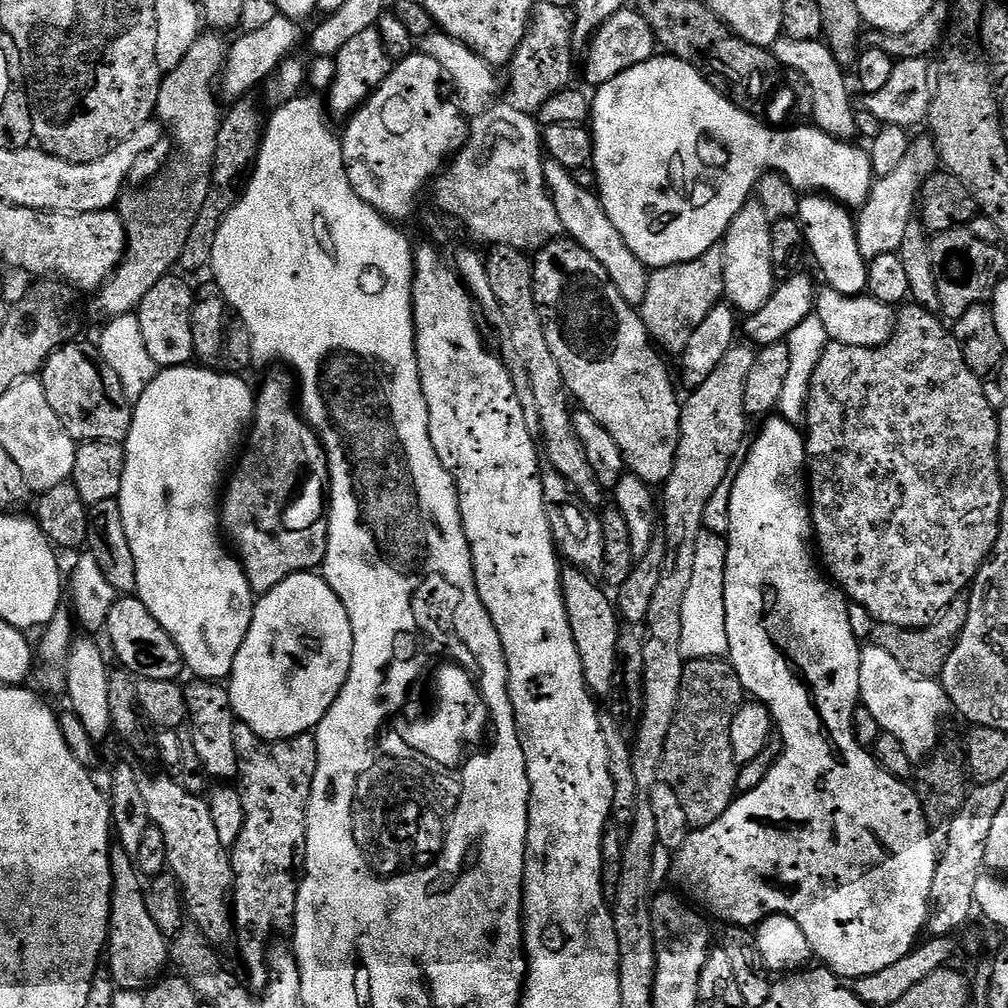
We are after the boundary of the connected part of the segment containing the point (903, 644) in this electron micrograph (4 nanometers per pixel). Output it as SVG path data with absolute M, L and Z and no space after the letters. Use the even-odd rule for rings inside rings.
M958 598L924 628L873 623L870 644L878 650L886 650L886 654L890 654L890 658L894 658L894 662L898 662L898 666L902 666L902 670L906 670L911 676L938 678L946 666L946 658L950 658L958 642L961 630L966 626L967 617L967 599Z

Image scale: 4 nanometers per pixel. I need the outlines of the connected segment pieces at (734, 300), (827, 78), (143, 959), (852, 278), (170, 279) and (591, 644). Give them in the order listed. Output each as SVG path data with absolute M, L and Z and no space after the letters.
M750 198L734 214L728 231L724 234L722 247L724 250L724 295L727 303L736 309L737 313L747 314L762 310L772 297L777 286L776 271L772 266L772 251L770 250L770 234L772 219L762 210L756 199Z
M781 38L770 49L773 56L787 70L798 70L798 74L806 77L810 82L812 102L810 111L814 119L815 127L824 131L827 136L833 136L839 140L849 142L857 139L856 114L857 109L852 108L852 96L848 93L848 80L846 70L834 58L834 54L824 43L818 40L789 40Z
M119 846L113 847L111 852L111 882L106 964L117 989L140 992L161 975L159 972L164 966L167 967L170 946L146 909L144 884L135 859Z
M808 194L801 199L798 213L800 229L804 231L804 243L807 251L816 259L820 272L824 275L823 283L829 288L838 290L838 294L847 296L859 296L868 291L868 265L858 250L858 238L856 237L856 221L853 213L843 204L839 204L827 194Z
M169 274L162 277L142 298L135 311L138 326L142 326L142 339L146 342L146 350L150 358L154 358L157 369L182 368L193 363L194 330L192 329L192 311L196 305L196 292L180 274Z
M565 567L560 573L560 585L570 622L570 634L574 638L574 646L578 646L578 658L582 658L582 674L588 691L596 698L611 697L618 658L618 642L622 638L622 632L620 632L622 621L613 597L580 568Z

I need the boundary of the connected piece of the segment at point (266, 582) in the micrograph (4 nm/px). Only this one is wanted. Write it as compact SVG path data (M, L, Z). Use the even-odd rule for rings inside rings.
M287 371L284 372L274 373L255 393L254 419L250 425L252 448L243 449L244 457L242 452L239 457L240 465L237 466L236 473L235 468L231 473L222 496L223 531L230 544L232 539L231 547L243 564L246 578L256 594L269 592L274 586L299 572L319 569L328 549L328 454L324 451L319 436L308 427L307 420L298 411L293 377Z

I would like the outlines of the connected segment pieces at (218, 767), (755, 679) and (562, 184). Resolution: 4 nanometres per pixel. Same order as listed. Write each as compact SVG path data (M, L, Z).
M199 678L191 681L192 685L184 688L186 694L186 706L188 707L188 724L193 727L194 747L198 750L201 766L209 777L213 776L216 782L232 782L237 779L236 774L236 751L234 750L234 726L238 722L235 712L232 711L230 694L223 683L215 680L201 680Z
M768 418L763 421L764 429L756 436L756 441L752 444L752 449L748 452L748 457L744 460L744 465L740 469L737 467L734 472L734 479L731 481L732 493L730 494L730 510L728 511L728 530L726 539L728 542L728 553L726 554L726 594L724 601L726 602L726 638L728 639L728 655L727 659L730 661L732 668L738 674L738 678L742 682L745 693L749 697L755 698L759 703L768 707L769 712L772 713L775 731L782 738L784 749L778 758L778 762L770 770L770 774L766 774L766 778L762 778L762 782L758 782L758 786L754 786L754 790L737 795L736 799L732 801L731 806L726 810L726 814L722 814L722 818L718 818L718 822L714 822L705 828L697 828L689 831L686 842L679 850L675 852L672 858L672 871L671 879L677 880L690 895L691 899L704 900L708 896L708 904L712 907L712 912L716 916L721 916L722 919L728 920L729 925L732 926L756 926L766 916L782 915L789 916L794 922L798 922L798 926L802 926L802 934L806 934L806 942L810 942L812 947L813 957L823 967L827 968L829 972L835 972L837 977L843 978L848 982L855 982L861 976L877 974L880 970L885 970L888 966L898 962L900 958L905 958L910 954L913 948L916 947L918 941L921 939L922 933L925 931L928 922L928 899L930 898L930 882L934 882L934 870L936 869L936 862L938 859L938 844L928 837L930 825L927 818L924 817L924 808L920 805L920 799L916 797L916 789L911 783L894 778L890 774L886 774L886 770L882 770L878 766L878 762L873 758L869 749L863 748L859 742L854 738L854 730L852 729L852 709L860 704L860 649L862 647L861 641L854 638L854 634L850 630L850 618L848 617L849 601L846 599L843 592L839 587L833 586L822 575L821 569L818 567L817 561L814 559L813 549L810 547L809 541L813 539L814 533L812 531L812 517L809 512L810 504L806 499L806 436L803 431L800 432L795 423L787 418L781 420L772 420L776 418Z
M548 160L544 165L544 180L548 184L548 194L558 210L558 218L567 239L582 246L582 250L590 250L590 254L594 254L594 258L602 262L606 274L610 274L610 282L618 286L618 294L622 294L628 304L639 306L646 298L650 269L636 257L630 246L626 246L626 238L622 238L614 222L610 222L610 214L606 214L599 195L590 190L582 190L575 175L569 169L558 166L558 162L553 160Z

